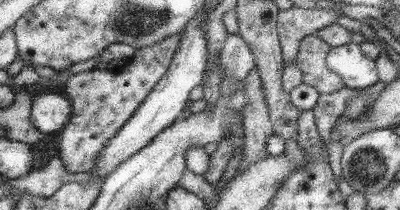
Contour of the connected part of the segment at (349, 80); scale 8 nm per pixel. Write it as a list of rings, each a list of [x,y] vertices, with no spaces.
[[[349,42],[332,47],[326,58],[326,65],[336,72],[345,87],[366,89],[379,81],[375,60],[367,58],[360,49],[361,44]]]

